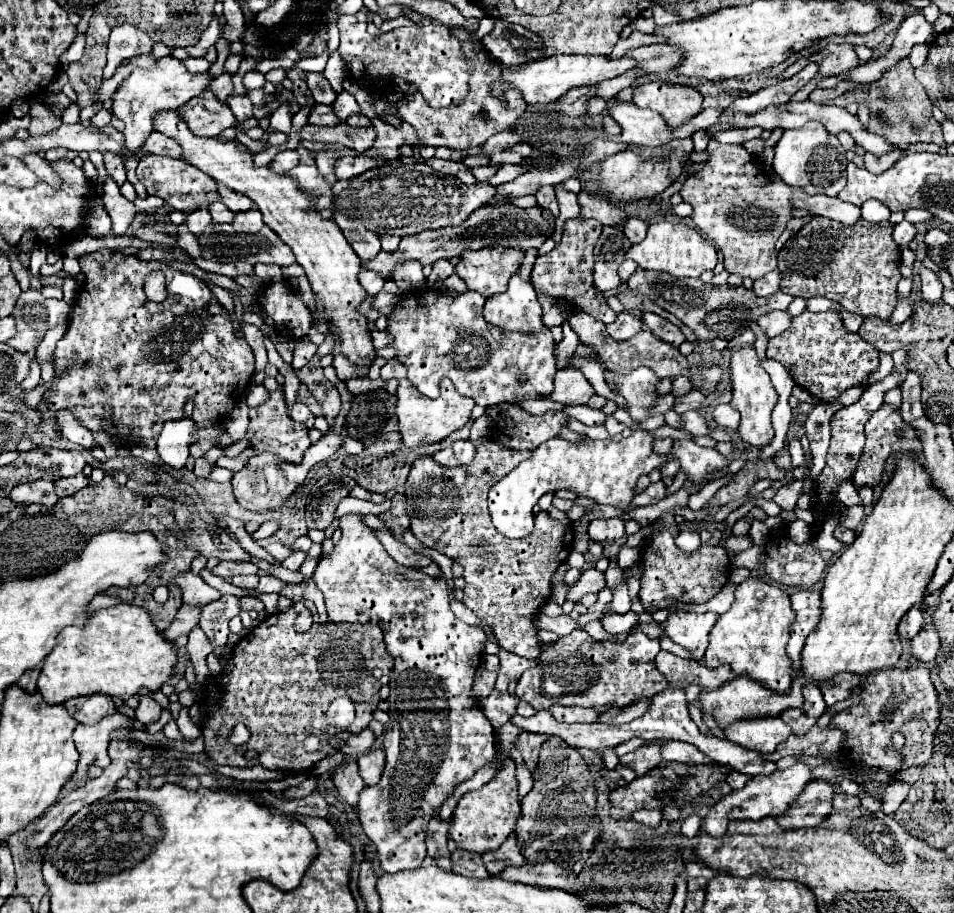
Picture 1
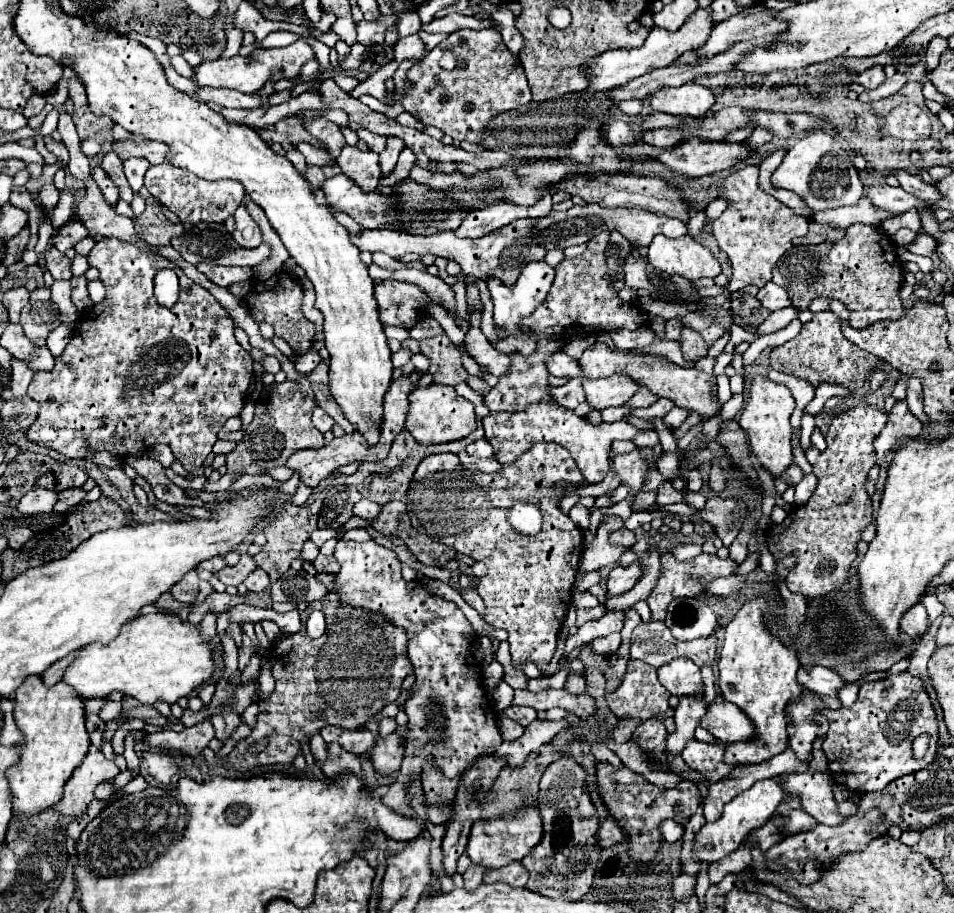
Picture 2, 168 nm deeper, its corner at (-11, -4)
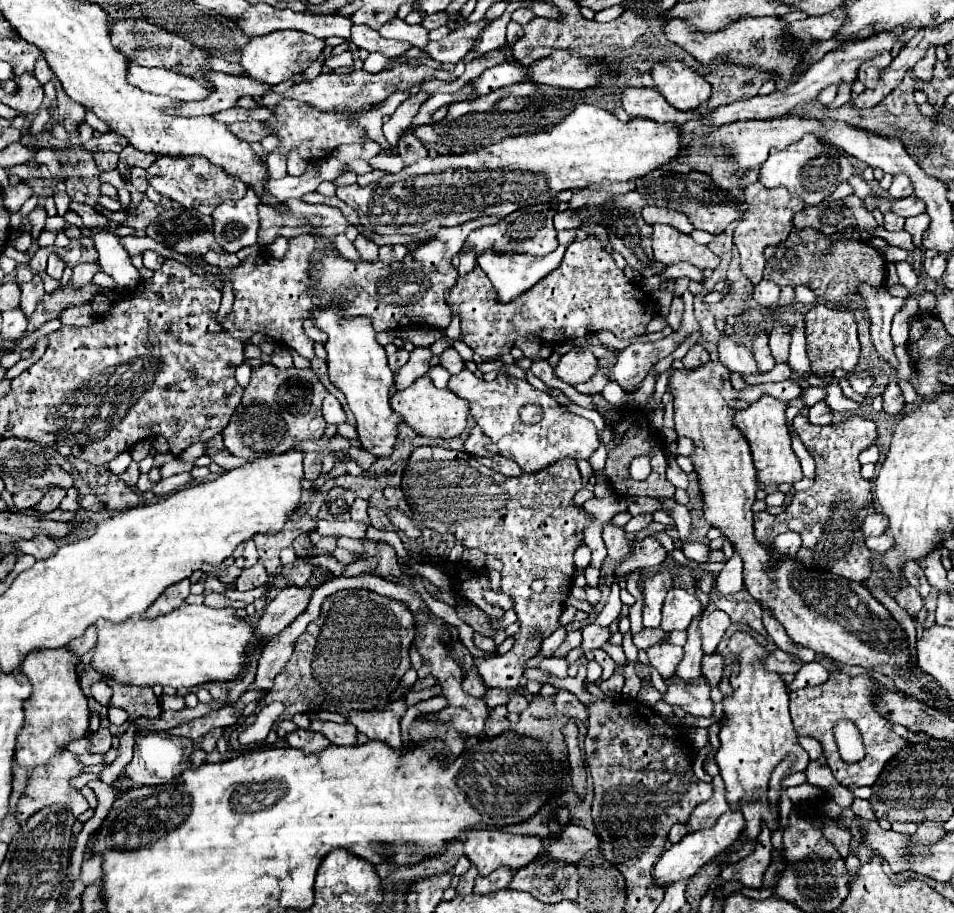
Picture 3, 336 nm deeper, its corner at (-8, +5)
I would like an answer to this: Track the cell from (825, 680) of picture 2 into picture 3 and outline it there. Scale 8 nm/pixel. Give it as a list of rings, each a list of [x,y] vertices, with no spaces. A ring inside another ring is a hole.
[[[781,649],[769,651],[767,653],[767,661],[763,661],[767,665],[767,669],[775,671],[775,673],[797,673],[797,669],[801,667],[801,663],[797,663],[791,655],[783,653]]]

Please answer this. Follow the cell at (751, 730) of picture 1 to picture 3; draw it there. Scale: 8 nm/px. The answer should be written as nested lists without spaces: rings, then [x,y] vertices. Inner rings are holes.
[[[677,673],[669,679],[663,679],[667,685],[667,691],[663,693],[663,701],[675,707],[681,707],[685,713],[693,717],[711,717],[713,713],[713,701],[709,697],[709,683],[699,677],[695,685],[679,685]]]

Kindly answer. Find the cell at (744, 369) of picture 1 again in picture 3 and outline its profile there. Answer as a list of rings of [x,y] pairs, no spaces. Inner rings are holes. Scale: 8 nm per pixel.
[[[765,395],[757,403],[753,403],[749,409],[737,411],[733,417],[733,425],[743,433],[743,437],[747,439],[751,447],[751,457],[753,457],[761,485],[779,485],[779,483],[793,485],[795,481],[803,479],[801,465],[791,447],[791,437],[785,425],[785,409],[787,409],[787,401],[779,401]]]

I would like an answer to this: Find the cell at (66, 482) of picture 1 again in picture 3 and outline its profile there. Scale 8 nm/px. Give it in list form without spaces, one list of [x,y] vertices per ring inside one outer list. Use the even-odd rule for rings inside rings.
[[[49,489],[47,493],[45,493],[45,497],[33,507],[35,511],[39,511],[39,513],[49,513],[49,511],[55,511],[57,507],[59,507],[59,503],[61,503],[61,499],[65,497],[65,491],[63,489]]]

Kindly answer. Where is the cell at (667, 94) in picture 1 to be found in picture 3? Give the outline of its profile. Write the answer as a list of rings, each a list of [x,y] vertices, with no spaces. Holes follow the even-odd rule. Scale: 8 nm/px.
[[[669,57],[653,65],[651,75],[657,91],[679,111],[691,111],[711,97],[711,85],[683,61]]]

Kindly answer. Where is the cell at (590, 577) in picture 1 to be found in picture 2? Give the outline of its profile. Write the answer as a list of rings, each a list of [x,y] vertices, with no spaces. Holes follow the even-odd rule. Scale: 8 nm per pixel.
[[[638,562],[630,564],[630,566],[616,566],[610,570],[610,574],[606,578],[606,592],[610,596],[624,594],[636,584],[636,580],[640,576],[642,576],[642,568],[638,566]]]

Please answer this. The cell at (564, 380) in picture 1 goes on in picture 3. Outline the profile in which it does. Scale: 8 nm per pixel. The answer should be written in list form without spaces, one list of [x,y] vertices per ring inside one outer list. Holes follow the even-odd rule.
[[[685,311],[683,313],[683,325],[677,333],[673,333],[665,339],[659,339],[655,343],[651,343],[651,341],[631,343],[627,349],[623,349],[619,353],[619,361],[615,363],[615,367],[611,371],[605,371],[605,373],[609,375],[611,381],[619,383],[623,389],[635,387],[645,379],[649,369],[657,361],[671,355],[675,351],[677,343],[681,339],[685,339],[687,335],[691,335],[693,331],[697,331],[697,329],[699,329],[699,323],[697,323],[693,311]]]

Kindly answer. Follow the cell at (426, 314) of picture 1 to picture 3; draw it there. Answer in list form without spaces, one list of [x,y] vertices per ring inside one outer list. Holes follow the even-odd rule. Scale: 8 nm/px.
[[[447,349],[441,355],[441,365],[449,371],[449,373],[459,373],[459,369],[463,369],[463,359],[459,357],[459,353],[455,349]]]

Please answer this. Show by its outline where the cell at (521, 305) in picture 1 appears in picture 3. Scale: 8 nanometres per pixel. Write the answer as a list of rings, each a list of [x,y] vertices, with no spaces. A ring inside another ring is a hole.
[[[559,245],[553,253],[545,255],[545,257],[535,257],[535,255],[515,255],[515,253],[499,253],[495,249],[489,249],[489,251],[483,251],[479,257],[477,257],[477,263],[479,267],[485,271],[485,275],[489,277],[489,281],[493,283],[493,287],[497,289],[499,293],[499,299],[503,303],[515,299],[517,295],[525,293],[527,289],[531,289],[537,281],[541,281],[545,275],[549,275],[553,269],[557,269],[561,265],[561,259],[563,259],[563,253],[565,253],[565,245]]]

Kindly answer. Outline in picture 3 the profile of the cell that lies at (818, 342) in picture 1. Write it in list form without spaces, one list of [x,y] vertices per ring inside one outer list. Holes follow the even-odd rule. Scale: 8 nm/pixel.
[[[815,303],[807,315],[805,315],[805,325],[807,325],[807,355],[811,361],[813,371],[823,377],[829,375],[835,369],[843,369],[845,373],[853,373],[857,361],[859,361],[859,339],[857,339],[857,321],[853,311],[849,309],[833,309],[827,307],[825,303]]]

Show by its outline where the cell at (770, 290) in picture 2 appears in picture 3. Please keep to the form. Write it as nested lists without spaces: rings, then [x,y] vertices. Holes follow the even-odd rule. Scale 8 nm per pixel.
[[[763,279],[759,285],[755,285],[753,299],[759,303],[759,307],[769,307],[779,301],[779,291],[781,291],[781,287],[775,281]]]

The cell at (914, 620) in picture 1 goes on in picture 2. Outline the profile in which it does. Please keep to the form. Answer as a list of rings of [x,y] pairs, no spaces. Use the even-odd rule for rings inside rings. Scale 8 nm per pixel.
[[[922,604],[912,606],[900,620],[900,628],[910,636],[910,638],[918,638],[926,632],[928,626],[928,612]]]

